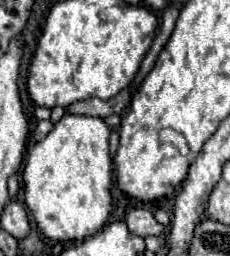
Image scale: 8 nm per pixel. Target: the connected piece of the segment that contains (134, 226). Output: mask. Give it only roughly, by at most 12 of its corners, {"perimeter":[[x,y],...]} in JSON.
{"perimeter":[[133,208],[127,226],[147,238],[163,234],[163,226],[149,208]]}

